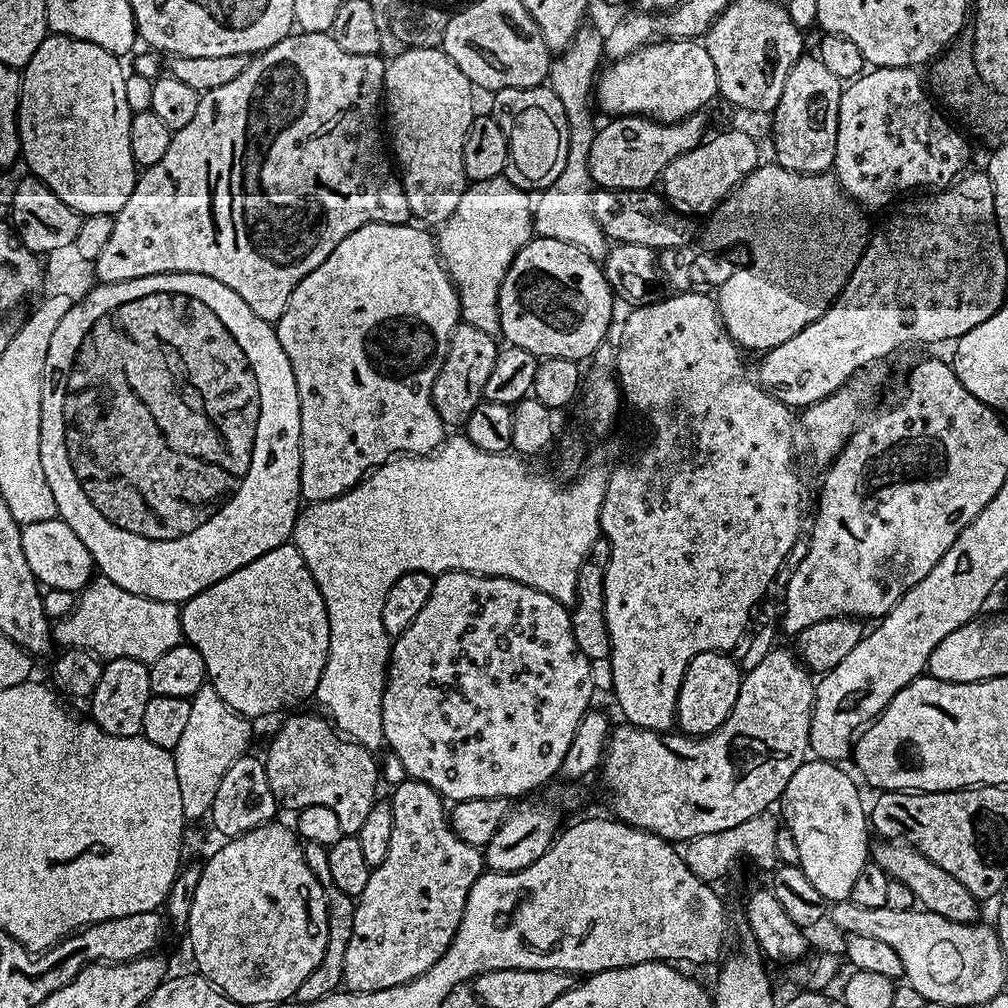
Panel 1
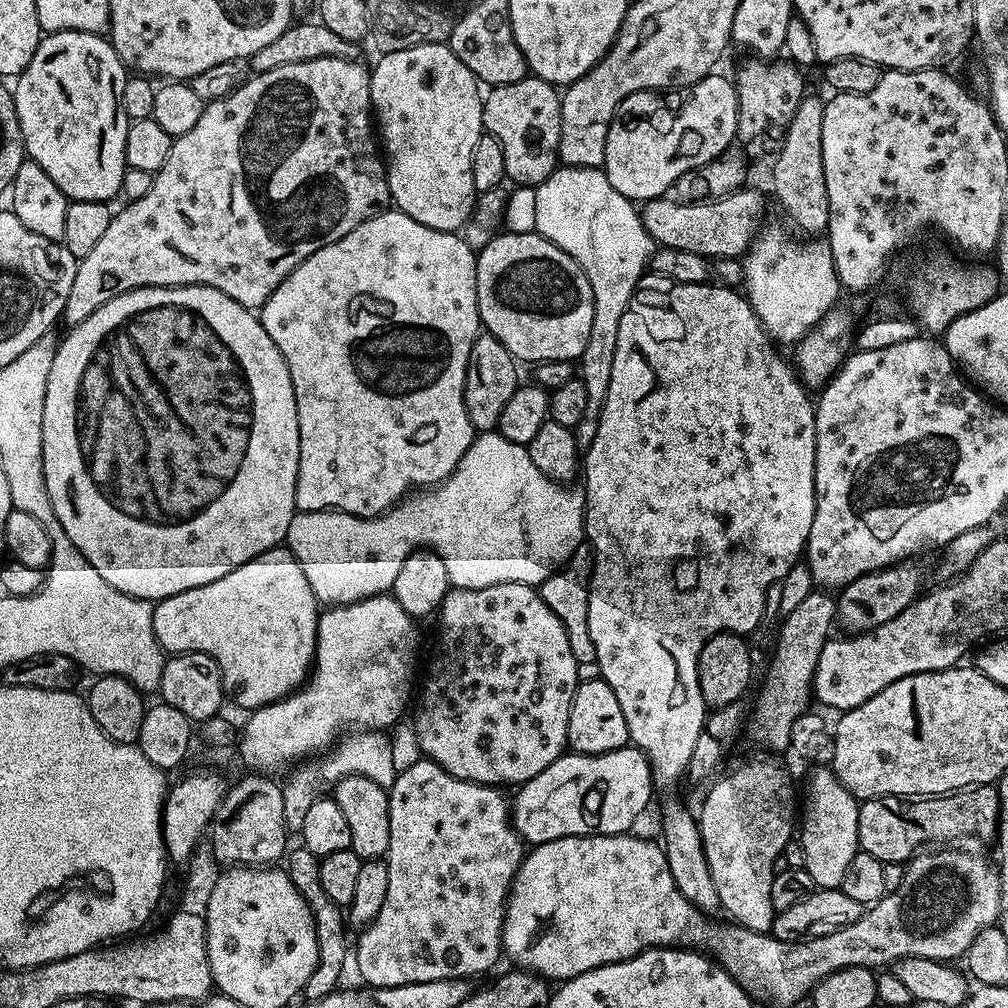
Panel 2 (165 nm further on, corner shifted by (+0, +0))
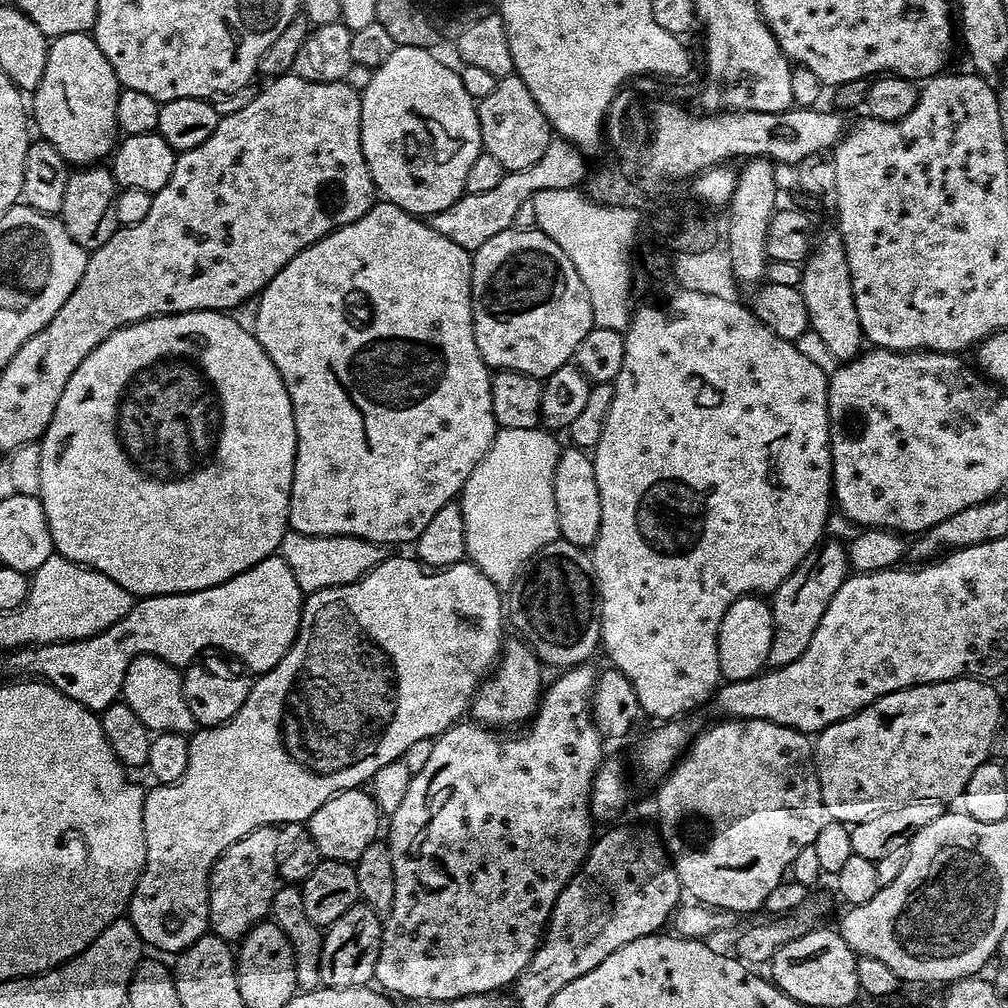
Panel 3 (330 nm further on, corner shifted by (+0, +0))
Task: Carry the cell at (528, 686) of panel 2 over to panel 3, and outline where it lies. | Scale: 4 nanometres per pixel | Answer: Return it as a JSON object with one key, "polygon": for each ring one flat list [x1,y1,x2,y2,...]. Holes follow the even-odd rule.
{"polygon":[[515,639,503,645,491,673,481,680,476,695,472,697,470,716,473,721,485,726,520,723,523,725,536,715,542,695,542,683,540,684,542,664,523,639]]}

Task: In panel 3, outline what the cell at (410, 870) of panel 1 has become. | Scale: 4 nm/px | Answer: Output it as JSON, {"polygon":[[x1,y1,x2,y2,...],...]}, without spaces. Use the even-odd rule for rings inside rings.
{"polygon":[[585,662,559,673,552,685,543,689,540,707,527,725,528,732,516,736,513,740,503,740,495,736,491,727,479,722,457,722,432,740,430,758,422,770,411,773,408,785,392,812,392,821,386,824,386,843,392,855,394,866,394,902,392,909,383,921,384,938,380,941,380,953,376,963,375,983,385,993,393,997,410,996,411,1001,418,1000,453,1000,470,994,499,992,507,989,521,976,524,968,532,960,532,955,539,948,554,902,569,880,581,871,584,858,592,847,594,839,594,821,590,815,590,797,592,779,602,763,600,741,602,735,597,728,590,711,593,688,596,684,597,669]]}

